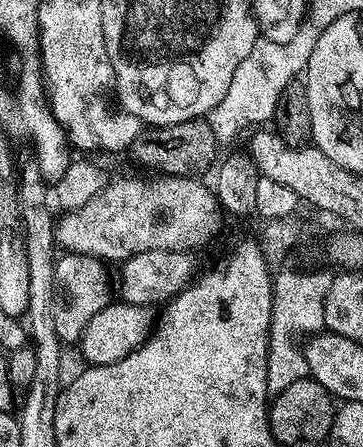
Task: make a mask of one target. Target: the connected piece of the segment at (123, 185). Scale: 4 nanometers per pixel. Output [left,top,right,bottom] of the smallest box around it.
[55,175,219,261]

